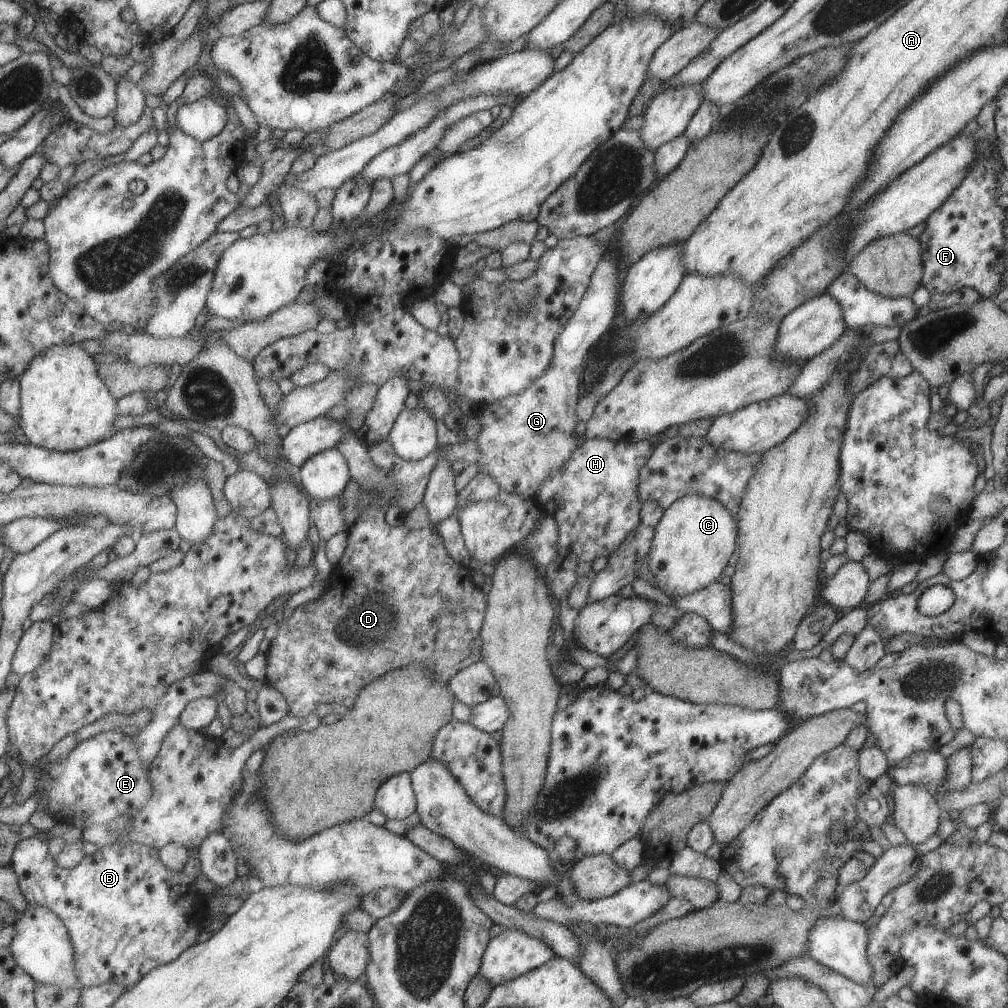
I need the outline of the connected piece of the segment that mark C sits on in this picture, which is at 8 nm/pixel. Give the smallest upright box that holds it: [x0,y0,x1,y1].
[646,495,736,597]

